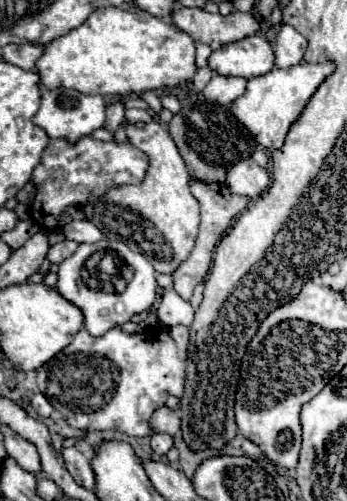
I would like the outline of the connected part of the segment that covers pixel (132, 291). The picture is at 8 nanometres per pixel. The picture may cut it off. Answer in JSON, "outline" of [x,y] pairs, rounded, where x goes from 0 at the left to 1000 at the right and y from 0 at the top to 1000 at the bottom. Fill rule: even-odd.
{"outline":[[[294,477],[282,485],[242,485],[225,493],[225,501],[184,517],[173,525],[173,541],[167,541],[167,569],[161,577],[196,597],[207,601],[213,609],[225,609],[242,625],[242,653],[259,669],[300,669],[305,661],[317,661],[323,653],[340,653],[340,649],[357,649],[375,641],[380,629],[392,625],[409,625],[409,621],[427,621],[450,597],[450,541],[438,533],[438,525],[409,509],[409,505],[392,505],[392,501],[375,501],[363,485],[346,485],[346,481],[317,481],[317,477]],[[277,501],[329,501],[375,537],[380,537],[380,557],[369,561],[363,577],[352,585],[311,585],[311,581],[294,581],[294,577],[259,577],[231,541],[242,537],[242,525],[254,513],[265,513]]]}

